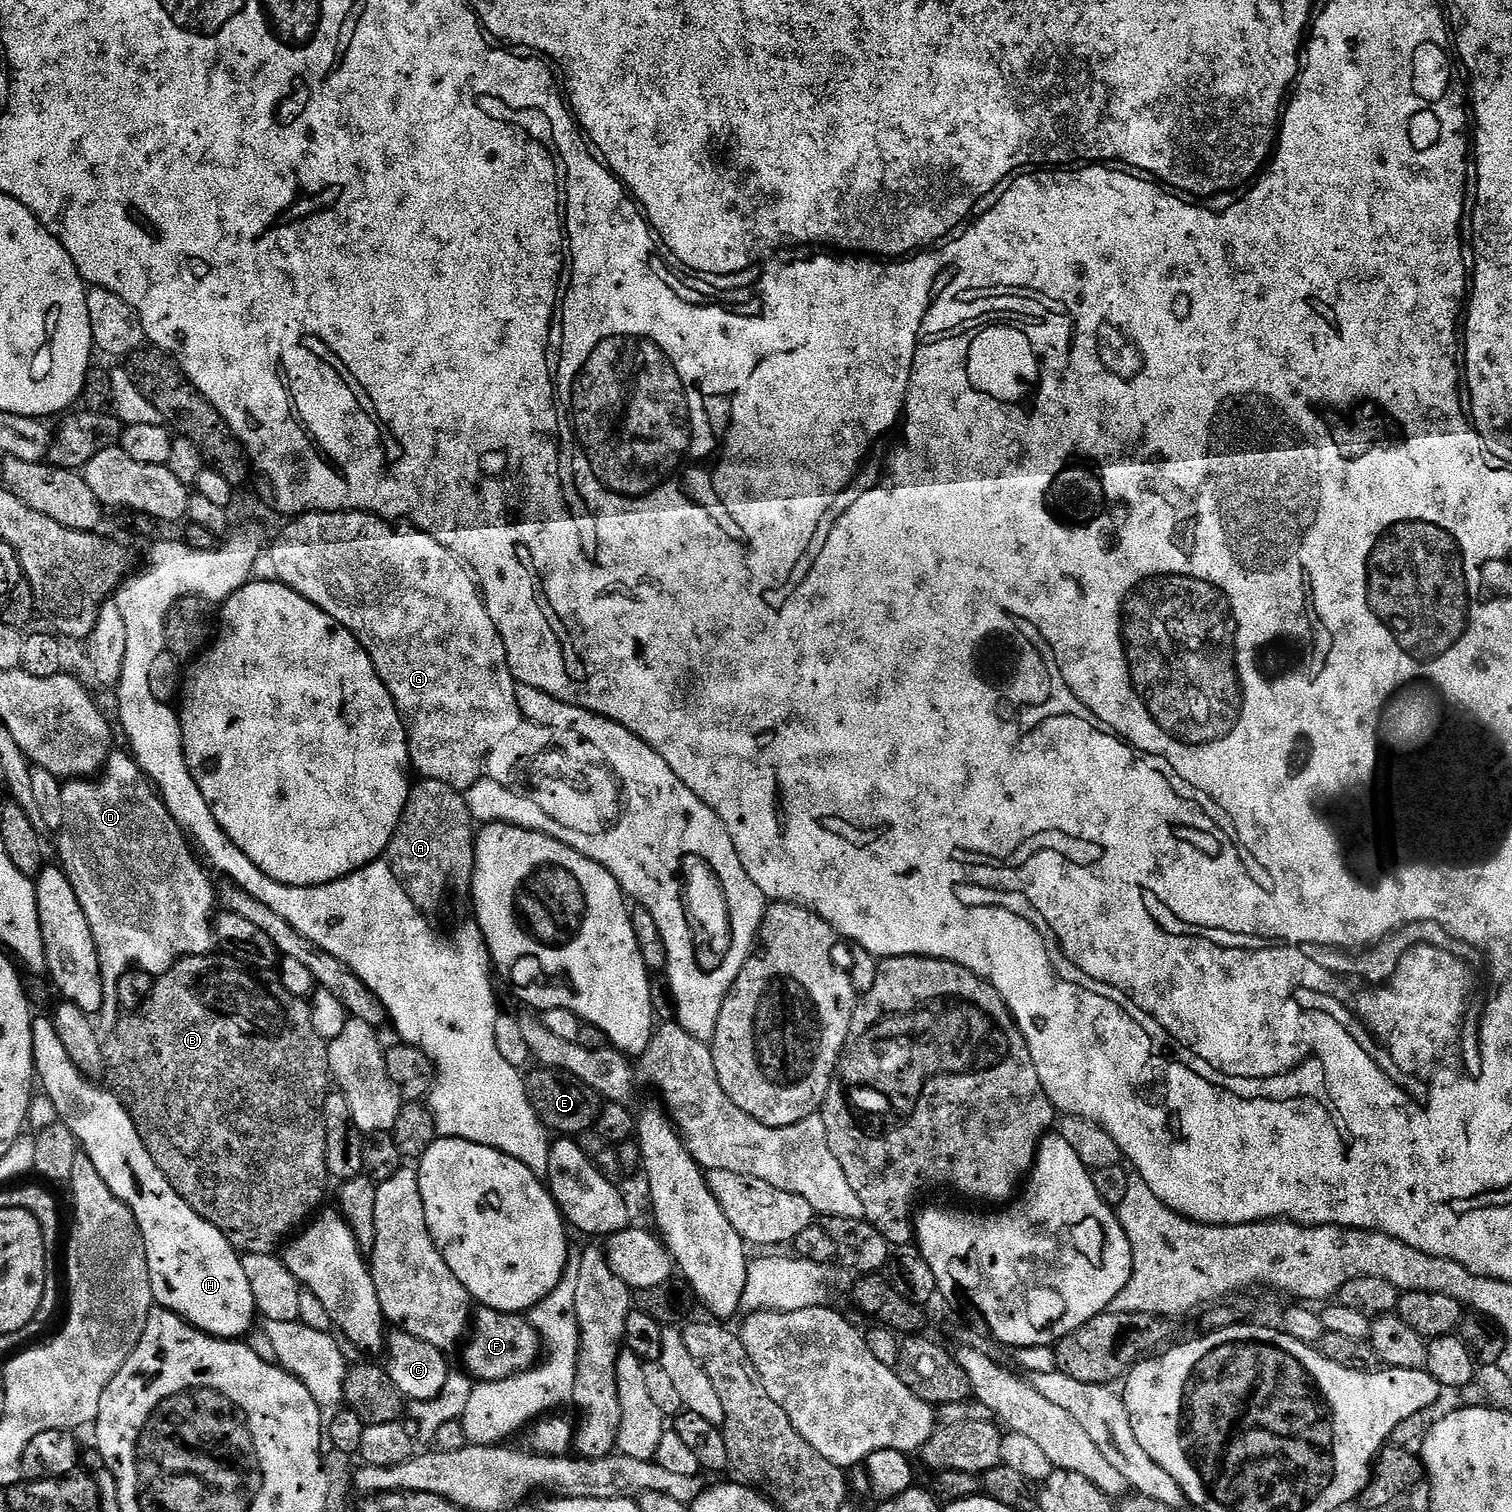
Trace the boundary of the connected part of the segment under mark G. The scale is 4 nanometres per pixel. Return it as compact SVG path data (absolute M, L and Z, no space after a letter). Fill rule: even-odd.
M305 512L303 516L295 517L284 528L284 533L273 542L270 553L275 557L275 565L278 569L277 581L292 588L302 598L306 598L318 610L330 614L366 650L370 662L374 662L374 670L378 678L386 686L390 698L394 698L394 706L400 715L400 721L408 735L408 758L413 769L416 768L425 780L434 782L446 782L446 786L467 790L480 779L480 773L484 770L484 761L488 759L488 752L502 738L502 734L510 732L520 720L520 711L516 701L516 681L512 678L512 672L506 662L506 650L502 646L502 638L490 618L490 614L484 605L484 598L480 595L479 587L467 568L461 564L458 557L450 554L446 546L434 542L430 534L419 532L411 526L397 526L395 523L374 516L370 512Z

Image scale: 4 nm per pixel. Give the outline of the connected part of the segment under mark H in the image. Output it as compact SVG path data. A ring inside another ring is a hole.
M39 1019L35 1023L33 1032L36 1075L39 1083L41 1085L44 1083L43 1095L52 1101L59 1115L66 1118L69 1130L82 1145L83 1155L88 1157L98 1170L98 1174L102 1174L106 1186L110 1186L110 1190L132 1211L138 1222L146 1246L146 1258L150 1266L156 1304L165 1308L167 1312L182 1317L184 1321L197 1328L199 1332L206 1333L207 1336L215 1336L218 1340L244 1338L244 1335L251 1330L252 1323L258 1320L258 1311L254 1290L250 1290L241 1253L232 1247L232 1243L211 1222L198 1215L174 1190L174 1186L164 1177L162 1170L146 1150L136 1129L136 1123L130 1118L124 1103L115 1091L108 1089L107 1092L106 1089L100 1088L104 1086L87 1079L77 1070L73 1059L60 1041L60 1035L56 1033L55 1023L51 1019L42 1021Z

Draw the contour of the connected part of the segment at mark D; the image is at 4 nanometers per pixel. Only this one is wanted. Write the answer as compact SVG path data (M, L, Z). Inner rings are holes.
M118 750L113 751L95 778L69 779L63 785L61 794L63 821L62 828L55 837L57 838L56 852L60 855L58 864L70 878L70 882L78 894L78 900L87 914L93 933L101 941L104 939L110 947L117 948L126 959L136 963L133 965L139 971L148 973L149 977L152 978L159 978L164 973L173 971L174 965L177 962L183 961L189 956L209 955L213 951L212 944L214 945L214 911L212 912L214 888L212 892L212 884L208 881L207 874L204 873L205 865L198 859L189 837L184 829L180 827L178 821L172 817L170 810L164 805L164 801L161 800L160 794L156 791L152 781L136 765L136 761L132 759L131 755L124 750L121 750L121 752L118 752Z

